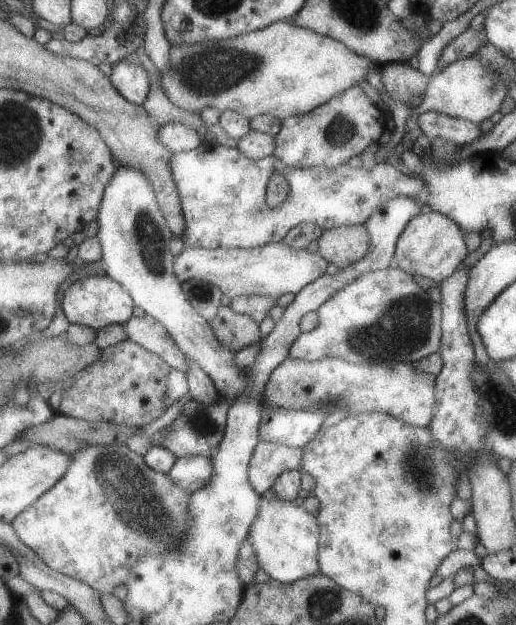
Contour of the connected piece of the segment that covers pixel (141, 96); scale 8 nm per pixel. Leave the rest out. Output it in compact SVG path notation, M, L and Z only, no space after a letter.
M125 60L113 67L111 75L117 89L132 102L145 105L151 93L151 75L139 61Z

